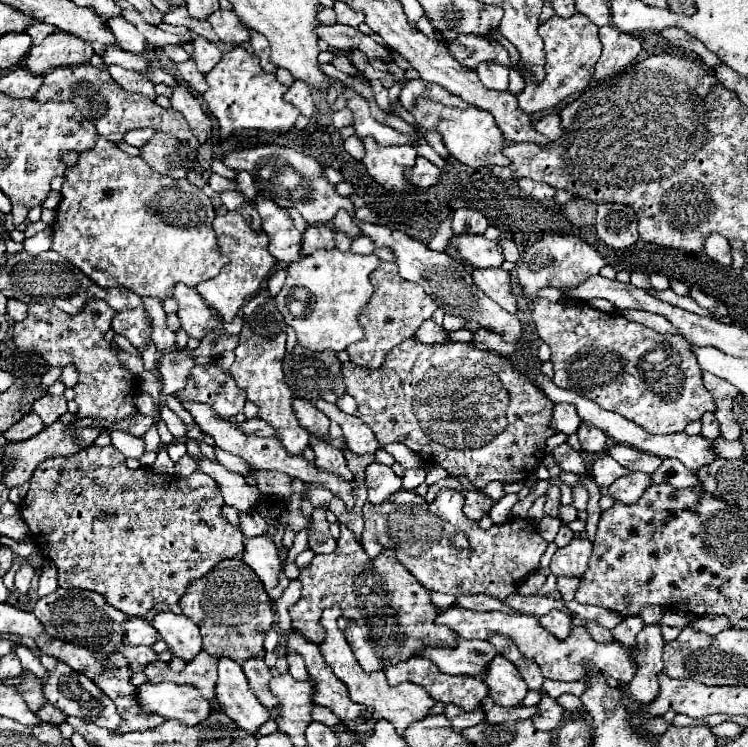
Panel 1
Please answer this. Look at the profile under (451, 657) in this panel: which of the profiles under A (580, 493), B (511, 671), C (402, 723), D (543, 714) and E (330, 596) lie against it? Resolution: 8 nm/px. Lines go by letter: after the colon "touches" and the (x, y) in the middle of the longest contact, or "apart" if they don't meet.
A: apart
B: touches (487, 664)
C: apart
D: apart
E: touches (441, 645)

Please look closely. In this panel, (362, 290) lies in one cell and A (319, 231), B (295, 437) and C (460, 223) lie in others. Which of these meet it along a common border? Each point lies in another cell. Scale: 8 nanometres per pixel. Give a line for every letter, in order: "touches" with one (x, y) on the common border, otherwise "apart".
A: touches (318, 249)
B: touches (279, 311)
C: apart

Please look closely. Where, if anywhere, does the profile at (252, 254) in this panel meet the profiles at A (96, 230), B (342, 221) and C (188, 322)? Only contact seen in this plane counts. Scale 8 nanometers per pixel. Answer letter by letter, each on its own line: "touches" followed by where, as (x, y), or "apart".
A: touches (220, 250)
B: apart
C: touches (201, 296)

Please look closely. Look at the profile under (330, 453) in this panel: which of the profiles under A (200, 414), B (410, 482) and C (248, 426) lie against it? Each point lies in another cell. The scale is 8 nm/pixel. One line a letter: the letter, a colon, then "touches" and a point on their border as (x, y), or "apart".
A: touches (332, 473)
B: apart
C: apart

